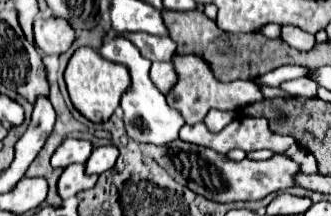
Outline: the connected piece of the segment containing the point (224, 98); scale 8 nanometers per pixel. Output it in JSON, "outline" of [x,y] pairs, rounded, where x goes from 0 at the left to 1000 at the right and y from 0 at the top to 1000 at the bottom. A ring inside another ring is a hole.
{"outline":[[[529,245],[517,273],[529,338],[535,338],[535,384],[517,403],[505,440],[511,495],[535,505],[559,569],[601,569],[625,532],[631,505],[662,505],[662,514],[716,514],[734,505],[770,468],[789,468],[795,440],[782,403],[764,375],[698,375],[698,384],[668,384],[650,366],[637,338],[637,310],[619,292],[619,273],[595,255],[541,255]]]}

